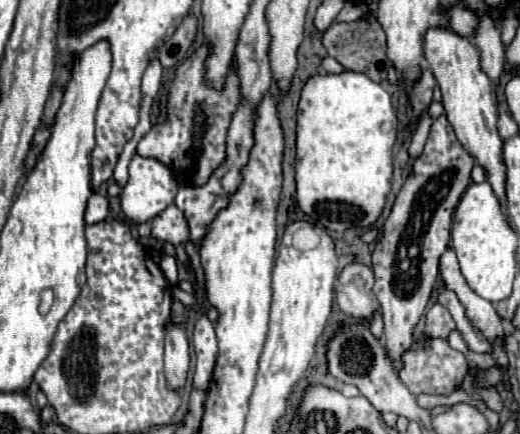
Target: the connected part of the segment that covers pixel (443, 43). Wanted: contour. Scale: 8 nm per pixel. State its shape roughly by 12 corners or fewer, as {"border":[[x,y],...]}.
{"border":[[424,36],[460,144],[504,200],[494,92],[470,38]]}

